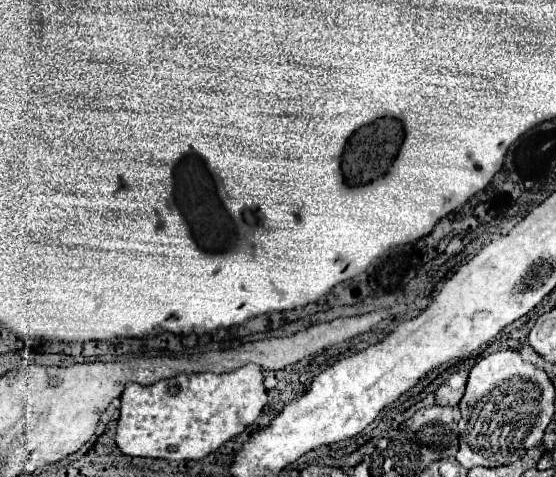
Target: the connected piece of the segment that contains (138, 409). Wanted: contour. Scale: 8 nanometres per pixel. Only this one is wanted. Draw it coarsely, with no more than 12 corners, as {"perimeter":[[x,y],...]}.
{"perimeter":[[262,369],[126,385],[116,445],[202,459],[268,395]]}

